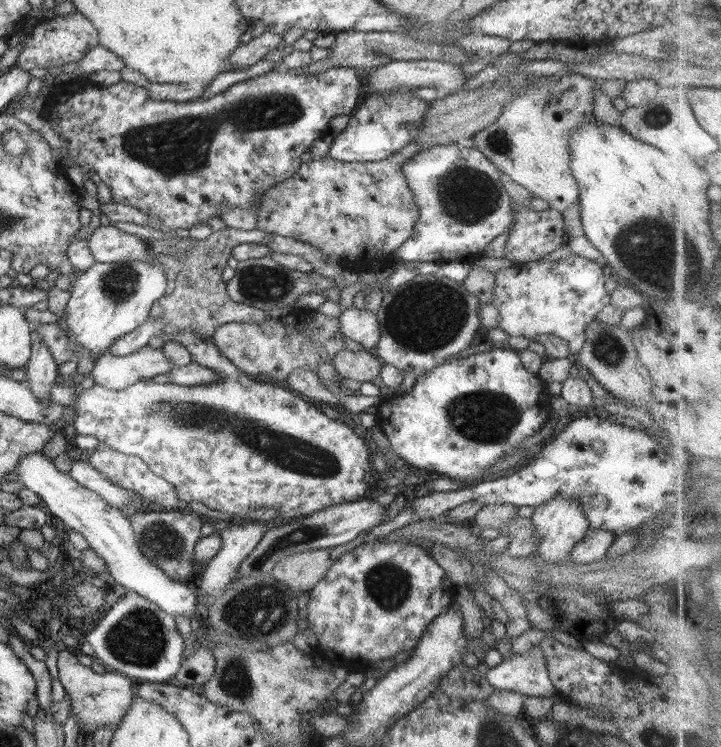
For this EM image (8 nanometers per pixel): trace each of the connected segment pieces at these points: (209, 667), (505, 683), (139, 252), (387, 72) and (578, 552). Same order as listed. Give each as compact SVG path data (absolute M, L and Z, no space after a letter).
M200 648L198 652L184 658L181 667L174 676L174 682L193 688L206 684L215 673L216 657L209 649Z
M534 645L524 654L513 654L512 658L485 669L485 677L495 690L511 690L527 697L551 697L555 691L544 654Z
M113 223L95 228L87 241L96 263L148 260L146 241L118 229Z
M415 60L415 61L392 61L388 64L368 69L368 88L372 88L372 92L384 92L385 90L400 89L420 89L420 88L436 88L438 98L444 98L446 95L462 90L465 82L471 77L469 74L463 74L461 64L440 62L431 60Z
M588 530L586 536L572 548L569 554L571 561L576 564L590 564L604 558L615 538L617 538L616 534L609 530Z

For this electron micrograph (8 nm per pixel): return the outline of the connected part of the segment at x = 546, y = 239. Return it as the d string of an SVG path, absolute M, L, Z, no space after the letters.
M498 169L498 172L503 180L506 192L511 196L511 200L518 205L518 213L513 218L514 225L509 232L503 257L511 260L514 264L540 261L546 254L558 250L567 238L562 213L550 208L542 211L532 209L530 203L534 198L533 194L521 184L514 182L500 169Z

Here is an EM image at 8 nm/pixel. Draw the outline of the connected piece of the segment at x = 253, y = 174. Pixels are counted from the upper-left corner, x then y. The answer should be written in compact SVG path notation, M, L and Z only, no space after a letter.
M334 66L325 70L322 73L315 74L299 74L294 70L279 70L268 71L268 73L260 75L258 77L245 80L242 82L234 83L230 85L226 91L223 91L212 98L206 98L206 100L192 99L187 102L165 101L151 99L149 92L131 82L123 80L118 81L110 86L86 86L82 90L76 90L74 94L70 94L64 102L54 104L50 110L48 110L47 120L50 121L51 126L60 136L61 140L64 140L67 150L56 155L56 159L59 161L58 156L62 156L62 159L66 162L72 163L74 166L66 170L69 181L73 186L82 187L84 179L89 176L89 172L93 170L100 176L100 182L104 182L112 193L114 202L118 204L128 204L145 212L146 214L153 214L157 216L171 231L174 232L176 228L190 229L194 224L201 222L208 225L210 218L218 217L222 218L222 211L224 207L219 207L220 204L227 204L227 206L237 206L242 210L248 210L254 208L258 211L261 196L271 186L282 182L285 178L290 178L301 166L302 161L300 157L304 152L310 151L310 146L314 140L322 137L328 132L329 123L335 116L350 115L352 110L356 108L358 104L358 96L360 96L360 77L356 73L356 69L348 68L344 66Z

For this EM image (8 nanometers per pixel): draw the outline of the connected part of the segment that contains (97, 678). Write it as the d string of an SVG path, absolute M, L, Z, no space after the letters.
M69 649L58 653L57 667L58 679L65 688L65 694L70 697L71 714L75 716L79 730L87 728L95 731L103 726L111 726L116 729L127 715L135 697L132 694L130 679L112 670L98 674L92 671L89 666L80 664L76 658L76 651Z

